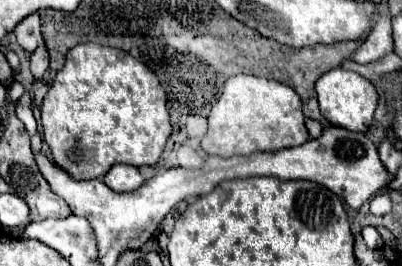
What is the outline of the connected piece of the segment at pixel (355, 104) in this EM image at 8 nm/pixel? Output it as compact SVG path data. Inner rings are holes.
M336 67L336 69L330 69L328 73L324 73L316 81L316 93L318 93L318 103L320 103L320 113L332 125L346 127L348 131L358 131L358 133L368 131L372 117L374 117L376 103L378 103L378 91L374 89L374 85L370 85L368 79L364 79L362 75L358 75L354 71Z

